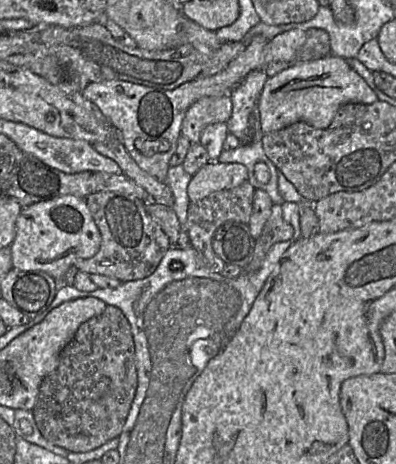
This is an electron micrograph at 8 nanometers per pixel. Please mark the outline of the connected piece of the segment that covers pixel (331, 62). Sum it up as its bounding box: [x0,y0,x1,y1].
[257,54,380,134]

